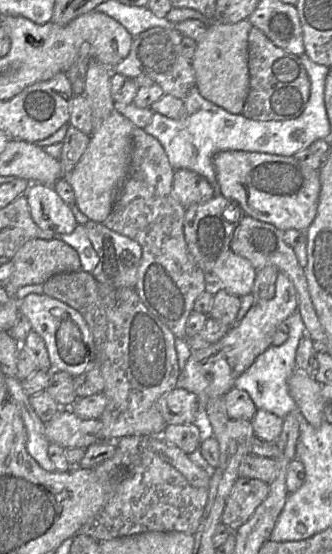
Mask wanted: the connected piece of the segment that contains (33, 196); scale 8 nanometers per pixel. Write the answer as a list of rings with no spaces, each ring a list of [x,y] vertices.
[[[31,183],[25,193],[33,221],[42,229],[55,234],[71,234],[78,225],[68,204],[53,186]]]

